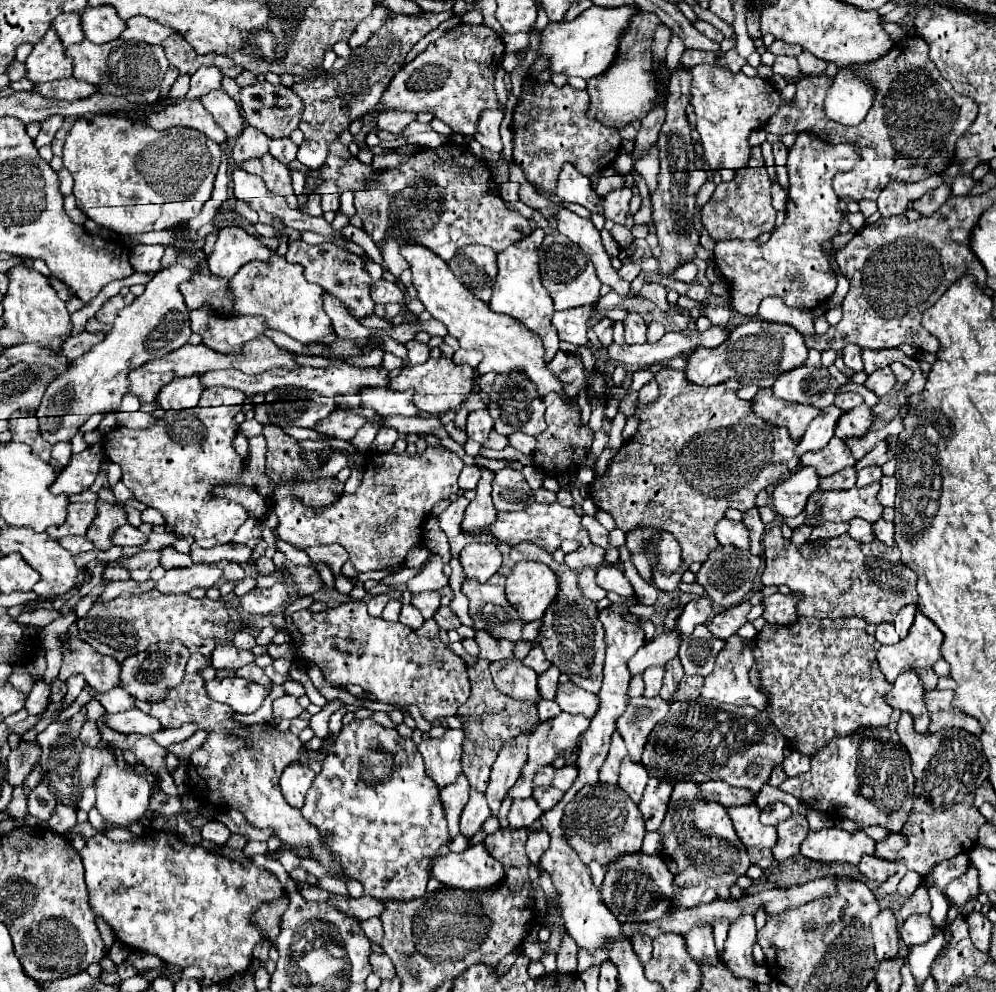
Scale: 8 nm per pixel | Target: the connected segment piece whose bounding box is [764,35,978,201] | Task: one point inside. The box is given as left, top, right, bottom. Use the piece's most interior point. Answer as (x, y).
(910, 132)

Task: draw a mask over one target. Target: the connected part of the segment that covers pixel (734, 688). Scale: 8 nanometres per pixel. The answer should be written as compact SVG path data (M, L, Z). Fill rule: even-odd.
M736 635L730 637L726 641L726 647L718 653L716 657L716 667L714 671L706 677L704 681L704 687L700 691L700 695L704 699L716 699L720 703L730 703L730 705L750 705L750 707L756 707L760 711L766 711L766 697L764 693L760 693L748 679L748 671L754 663L754 657L752 657L752 649L748 645L744 645Z

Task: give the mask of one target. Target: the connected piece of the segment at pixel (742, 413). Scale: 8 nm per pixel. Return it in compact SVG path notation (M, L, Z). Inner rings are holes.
M662 367L656 373L656 381L660 387L658 401L648 407L636 407L636 415L640 417L636 435L614 455L606 473L602 477L594 477L590 483L590 493L594 503L608 511L614 517L616 527L622 531L632 531L634 527L656 527L670 531L678 539L682 545L682 565L674 575L666 576L658 571L654 555L645 555L652 568L656 589L676 591L688 567L696 561L704 563L706 557L720 547L714 529L724 517L724 511L728 507L734 507L742 513L752 509L756 505L756 495L778 485L798 467L800 461L794 457L796 441L790 439L788 431L758 419L752 413L750 403L738 399L732 389L726 389L724 385L694 385L688 381L684 371L670 367Z

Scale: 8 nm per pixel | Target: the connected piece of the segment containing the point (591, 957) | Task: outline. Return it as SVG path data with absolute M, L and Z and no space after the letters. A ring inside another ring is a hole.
M584 949L578 951L578 973L584 973L588 967L592 965L600 965L602 961L606 961L608 955L604 951L596 951L596 953L588 953Z

